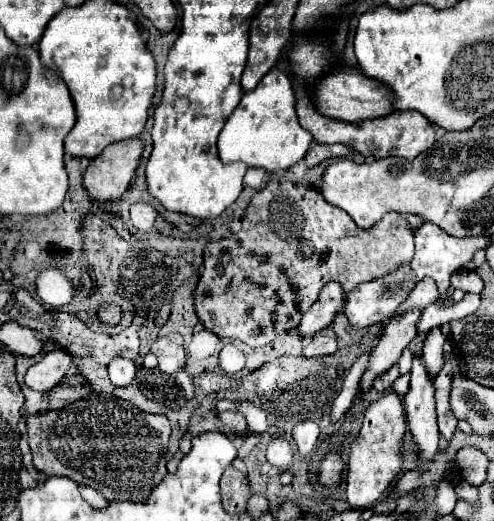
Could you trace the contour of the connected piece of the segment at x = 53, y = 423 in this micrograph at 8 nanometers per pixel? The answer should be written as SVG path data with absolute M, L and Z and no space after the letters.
M91 393L87 399L79 401L79 403L73 403L73 405L67 405L65 409L61 411L45 411L45 413L37 413L37 415L31 415L27 419L27 431L29 431L29 447L31 447L31 455L33 455L33 465L45 473L45 475L61 475L61 477L69 477L73 479L77 485L87 485L87 487L93 487L97 489L107 501L143 501L145 497L149 497L153 485L157 485L157 481L161 481L167 473L167 439L169 439L169 433L171 433L171 425L169 425L169 419L165 415L151 415L151 413L145 413L141 409L137 409L135 405L123 401L123 399L115 399L115 397L109 397L109 395L95 395Z

